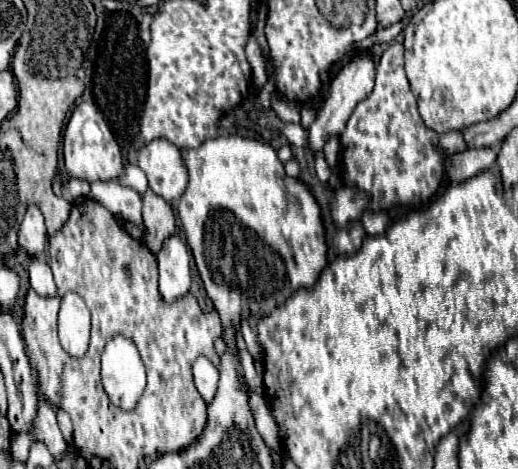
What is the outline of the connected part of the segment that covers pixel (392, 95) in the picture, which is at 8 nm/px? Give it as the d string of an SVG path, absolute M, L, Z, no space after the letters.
M392 42L383 52L375 82L371 95L355 107L355 117L349 117L347 129L341 133L345 183L367 191L373 199L373 211L397 205L425 205L443 179L443 155L437 147L445 147L449 153L465 151L463 135L461 131L439 135L423 125L403 71L403 43Z

